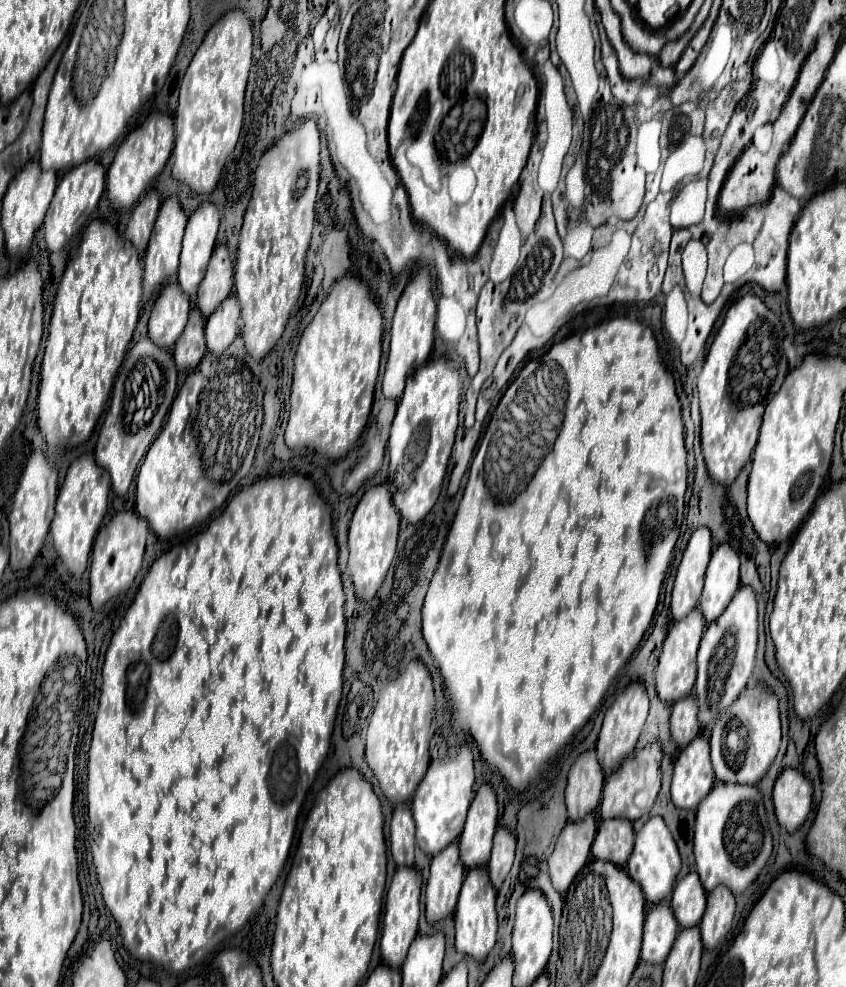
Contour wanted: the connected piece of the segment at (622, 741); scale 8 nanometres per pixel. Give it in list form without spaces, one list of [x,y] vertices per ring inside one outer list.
[[[631,682],[615,698],[615,702],[607,708],[605,718],[603,718],[603,726],[599,732],[599,740],[597,740],[597,758],[599,758],[599,764],[603,766],[605,772],[613,772],[621,764],[621,760],[633,752],[637,738],[643,730],[647,712],[649,712],[649,696],[647,696],[647,690],[641,682]]]

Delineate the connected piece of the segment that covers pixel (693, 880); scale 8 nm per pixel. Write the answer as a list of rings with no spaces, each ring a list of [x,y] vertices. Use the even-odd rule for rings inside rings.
[[[689,872],[675,884],[671,908],[681,928],[697,926],[701,922],[701,916],[705,912],[705,896],[707,894],[699,882],[697,872]]]

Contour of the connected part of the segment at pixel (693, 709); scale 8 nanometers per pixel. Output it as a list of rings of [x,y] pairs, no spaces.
[[[693,694],[677,700],[671,714],[671,738],[679,748],[685,748],[699,734],[697,700]]]

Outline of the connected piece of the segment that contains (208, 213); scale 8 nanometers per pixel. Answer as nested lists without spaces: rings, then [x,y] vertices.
[[[203,202],[189,216],[183,238],[181,262],[177,270],[179,286],[187,296],[197,292],[199,282],[205,276],[211,252],[215,248],[217,228],[219,228],[219,212],[211,202]]]

